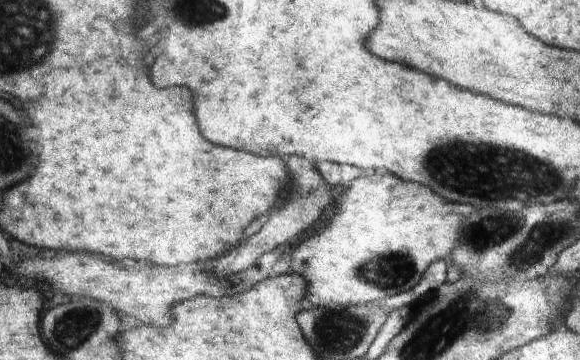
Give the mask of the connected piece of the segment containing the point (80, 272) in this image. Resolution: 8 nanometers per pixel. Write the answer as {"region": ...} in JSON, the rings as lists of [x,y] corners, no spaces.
{"region":[[[323,215],[322,223],[318,223],[318,227],[312,229],[310,233],[290,240],[285,244],[279,244],[276,249],[258,257],[251,266],[234,275],[226,275],[222,279],[206,273],[204,267],[208,265],[208,261],[212,260],[207,260],[205,263],[190,263],[190,265],[181,263],[173,267],[152,267],[150,271],[140,271],[134,277],[134,271],[112,265],[108,261],[102,261],[102,259],[98,259],[94,255],[86,255],[86,253],[84,255],[68,253],[68,255],[58,257],[58,259],[30,259],[26,263],[20,263],[20,269],[28,277],[38,277],[38,275],[46,277],[52,285],[56,285],[60,291],[64,291],[68,295],[84,295],[84,297],[92,297],[92,299],[108,303],[108,305],[116,307],[118,313],[124,313],[124,315],[128,313],[130,317],[134,317],[142,325],[168,327],[170,321],[172,321],[172,307],[178,301],[192,299],[196,295],[212,295],[212,297],[238,295],[242,291],[252,289],[257,283],[264,282],[265,279],[272,277],[274,265],[282,259],[287,259],[287,253],[296,244],[304,237],[322,229],[324,223],[328,223],[326,215]]]}

